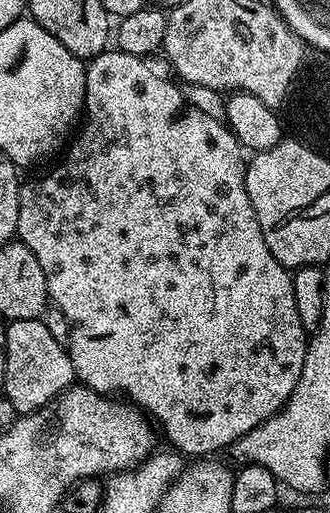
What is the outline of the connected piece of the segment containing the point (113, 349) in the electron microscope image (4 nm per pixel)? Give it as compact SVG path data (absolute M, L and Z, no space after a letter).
M117 47L108 48L106 51L98 53L96 57L90 58L86 62L87 78L85 79L83 114L81 117L83 130L80 131L79 138L77 138L77 133L74 140L70 142L69 148L66 150L66 153L68 152L67 158L60 165L53 166L40 181L24 180L20 184L19 210L17 211L17 237L18 240L25 243L25 247L29 247L29 251L33 251L33 255L37 255L37 263L41 263L41 271L45 271L45 283L47 284L47 295L50 304L54 308L60 309L65 315L67 322L71 325L69 352L71 362L75 368L76 378L93 391L104 395L122 395L130 404L142 409L148 418L161 430L162 436L163 433L167 436L167 441L171 444L168 446L172 450L178 451L183 455L188 455L187 453L199 453L195 455L215 455L218 449L219 452L226 450L227 446L233 444L237 439L241 439L241 435L253 431L253 427L257 427L263 421L268 421L274 413L278 413L286 405L288 399L291 398L291 392L297 387L297 379L301 375L301 367L305 363L309 333L308 330L303 328L301 319L297 319L297 302L293 300L291 273L281 263L277 263L277 259L273 259L273 251L269 251L269 247L265 247L265 235L261 235L261 227L257 223L257 215L249 203L249 195L245 191L247 167L243 146L240 145L238 139L233 136L230 129L227 128L222 120L210 118L209 115L205 115L204 112L191 106L182 97L180 86L174 80L171 80L172 82L166 81L161 74L154 73L147 64L148 62L144 58L122 53Z

